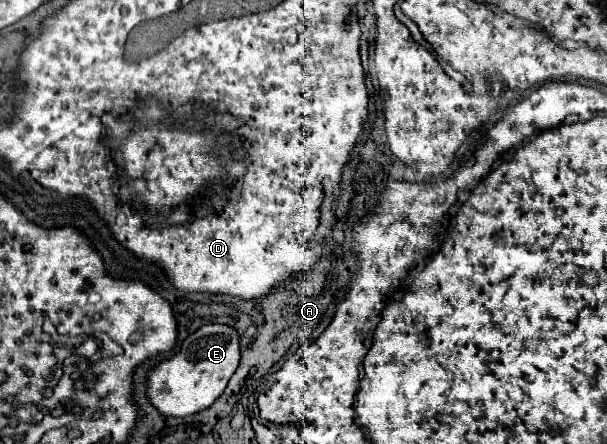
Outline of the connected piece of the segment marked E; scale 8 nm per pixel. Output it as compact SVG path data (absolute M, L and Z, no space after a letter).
M207 323L191 333L179 353L161 361L149 373L149 399L163 413L171 417L187 417L207 409L227 387L227 381L235 373L241 361L241 341L237 329L221 323Z

